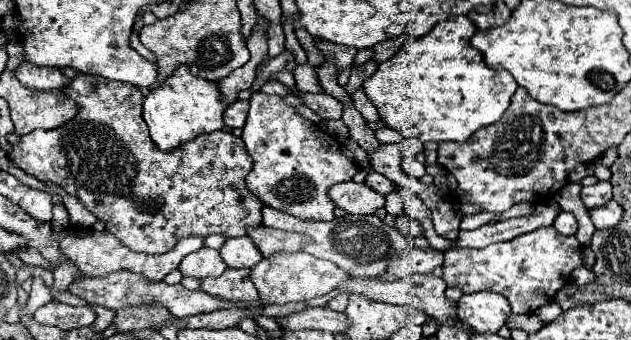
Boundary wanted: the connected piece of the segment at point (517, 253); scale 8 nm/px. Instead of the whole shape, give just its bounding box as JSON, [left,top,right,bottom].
[442,226,582,314]

